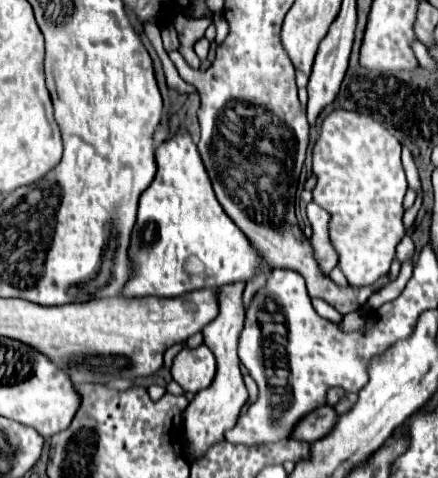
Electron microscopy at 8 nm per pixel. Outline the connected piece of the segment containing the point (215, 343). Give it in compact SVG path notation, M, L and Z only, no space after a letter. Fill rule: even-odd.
M238 281L238 283L230 283L230 285L224 285L218 289L220 313L202 331L204 345L208 345L216 357L216 375L214 375L214 381L210 383L210 387L196 393L184 411L184 427L186 427L186 435L190 441L190 453L192 453L190 461L200 457L210 445L224 441L224 431L228 431L236 425L238 413L248 399L248 391L244 387L244 379L240 373L240 359L236 353L238 335L240 335L242 323L244 323L244 303L242 303L244 285L246 285L244 281Z

